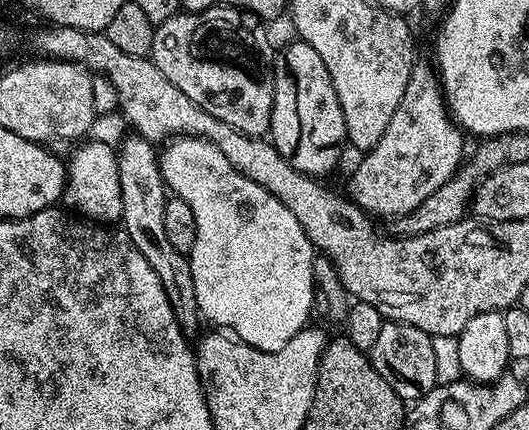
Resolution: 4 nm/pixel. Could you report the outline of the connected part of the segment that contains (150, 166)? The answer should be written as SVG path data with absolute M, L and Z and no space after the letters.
M129 135L117 146L118 170L120 171L120 203L122 204L121 228L132 239L136 251L148 259L152 271L160 279L160 287L164 287L164 295L168 295L168 303L172 303L172 315L176 315L176 323L182 332L193 335L198 329L200 314L196 303L196 282L192 279L192 267L187 254L176 251L168 234L164 232L164 207L168 200L166 181L162 178L160 153L155 142L137 135Z

